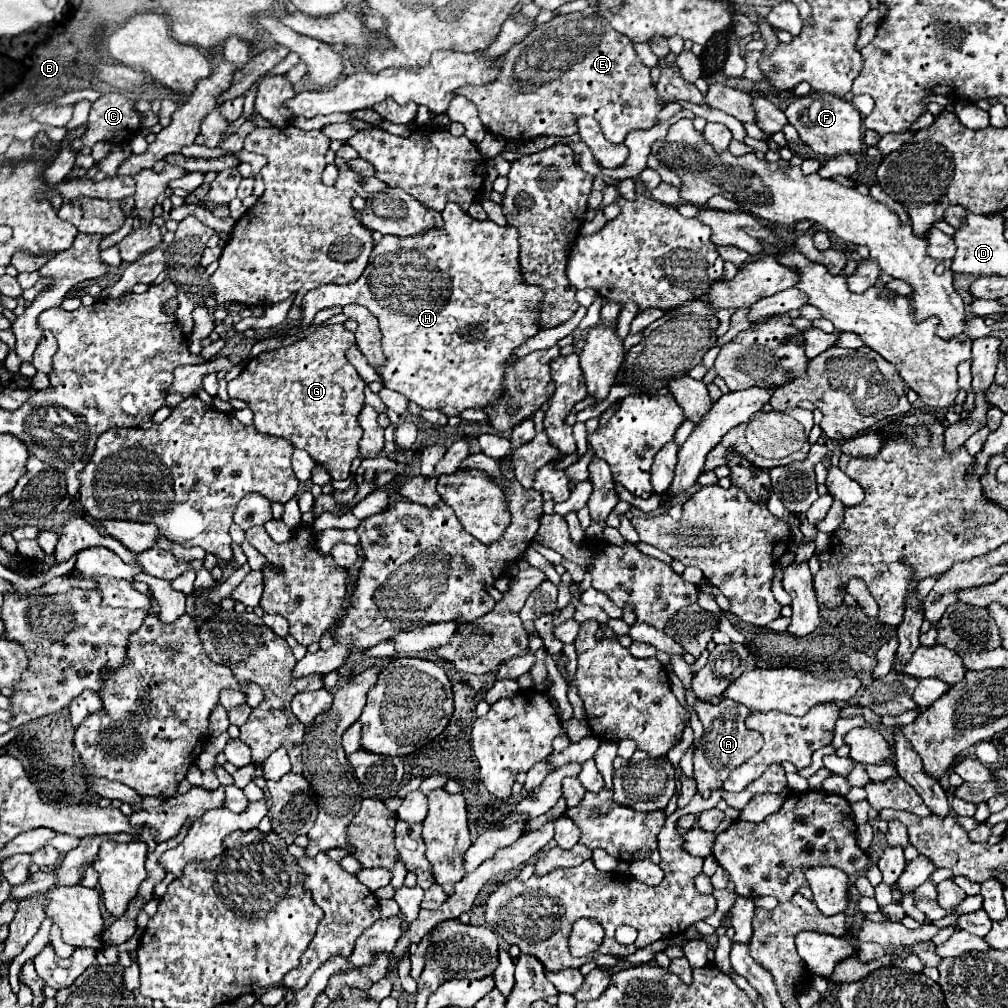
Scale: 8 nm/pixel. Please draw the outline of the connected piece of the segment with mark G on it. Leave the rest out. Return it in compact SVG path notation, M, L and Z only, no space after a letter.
M342 324L322 326L322 330L290 346L262 352L244 366L238 378L228 382L230 398L244 400L254 412L258 432L280 436L294 448L306 450L316 464L326 468L332 480L348 478L362 436L358 416L364 406L366 384L346 360L346 350L352 344L354 334Z

